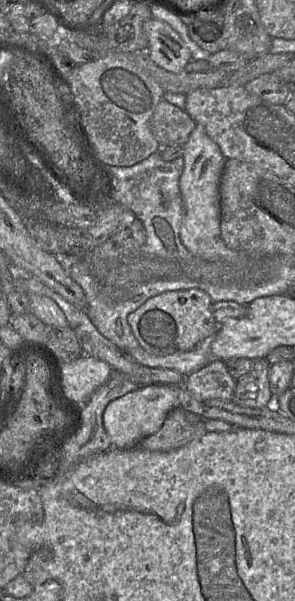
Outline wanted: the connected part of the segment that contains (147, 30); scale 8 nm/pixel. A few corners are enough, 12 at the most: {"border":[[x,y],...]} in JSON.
{"border":[[144,22],[147,53],[160,68],[179,73],[189,48],[169,24]]}

